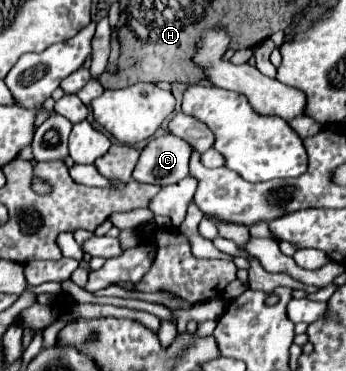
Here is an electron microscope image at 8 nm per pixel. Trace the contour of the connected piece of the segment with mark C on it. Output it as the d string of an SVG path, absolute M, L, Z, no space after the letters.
M171 133L155 137L143 147L133 171L133 179L161 187L177 183L189 175L191 153L191 145Z

